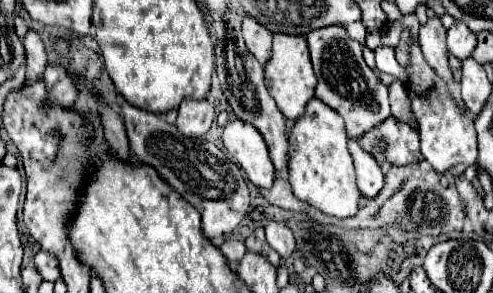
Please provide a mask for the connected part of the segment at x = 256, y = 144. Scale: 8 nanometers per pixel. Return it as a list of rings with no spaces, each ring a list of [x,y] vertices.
[[[235,119],[223,129],[223,145],[231,157],[245,169],[249,181],[255,187],[269,189],[275,181],[275,165],[269,157],[269,147],[251,123]]]

